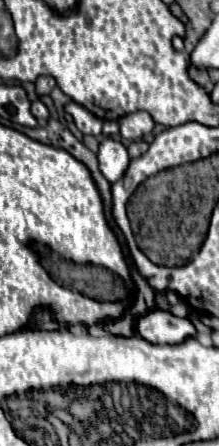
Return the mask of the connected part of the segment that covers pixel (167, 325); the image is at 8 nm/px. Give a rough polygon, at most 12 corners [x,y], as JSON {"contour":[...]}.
{"contour":[[151,310],[135,324],[151,344],[179,344],[195,336],[187,318]]}

